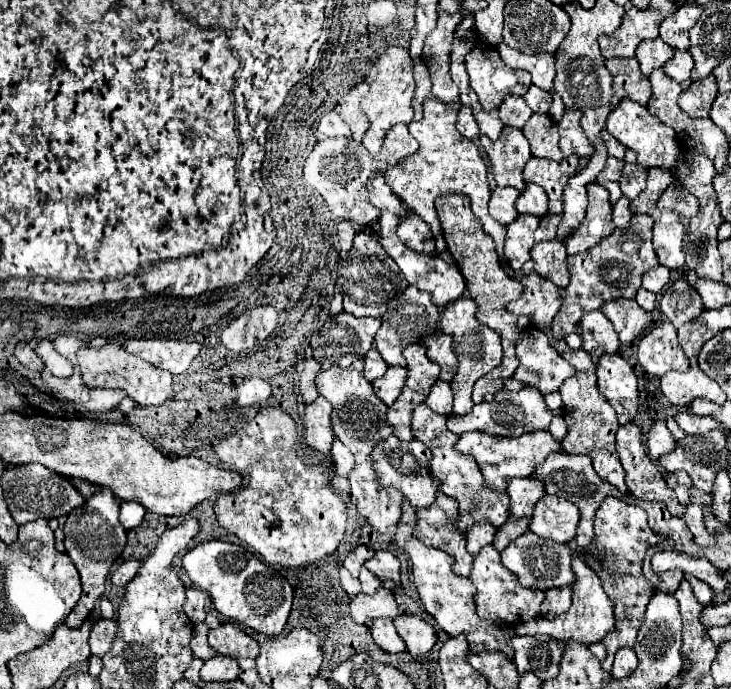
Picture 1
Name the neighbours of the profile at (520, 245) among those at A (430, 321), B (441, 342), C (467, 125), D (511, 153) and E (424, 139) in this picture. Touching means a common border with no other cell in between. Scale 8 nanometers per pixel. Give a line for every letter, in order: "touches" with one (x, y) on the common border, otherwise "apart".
A: apart
B: apart
C: apart
D: apart
E: touches (504, 244)

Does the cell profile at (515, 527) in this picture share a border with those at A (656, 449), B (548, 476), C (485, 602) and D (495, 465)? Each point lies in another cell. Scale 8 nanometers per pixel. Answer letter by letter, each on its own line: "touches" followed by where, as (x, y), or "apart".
A: apart
B: apart
C: touches (496, 548)
D: apart

